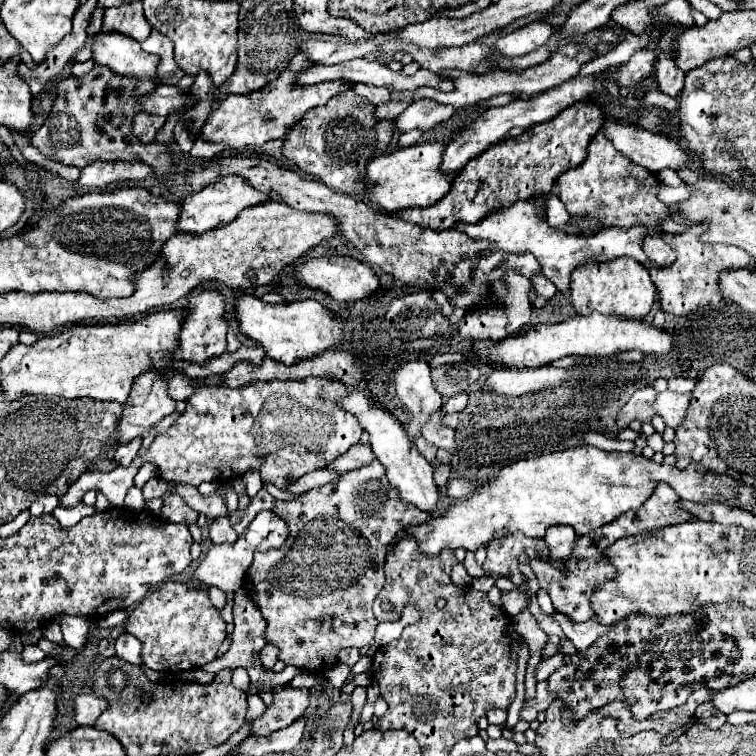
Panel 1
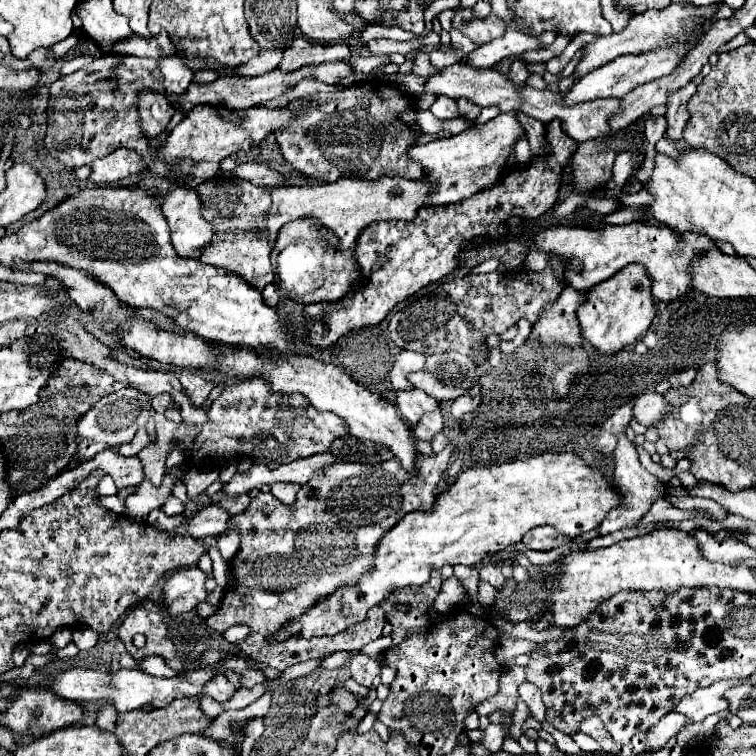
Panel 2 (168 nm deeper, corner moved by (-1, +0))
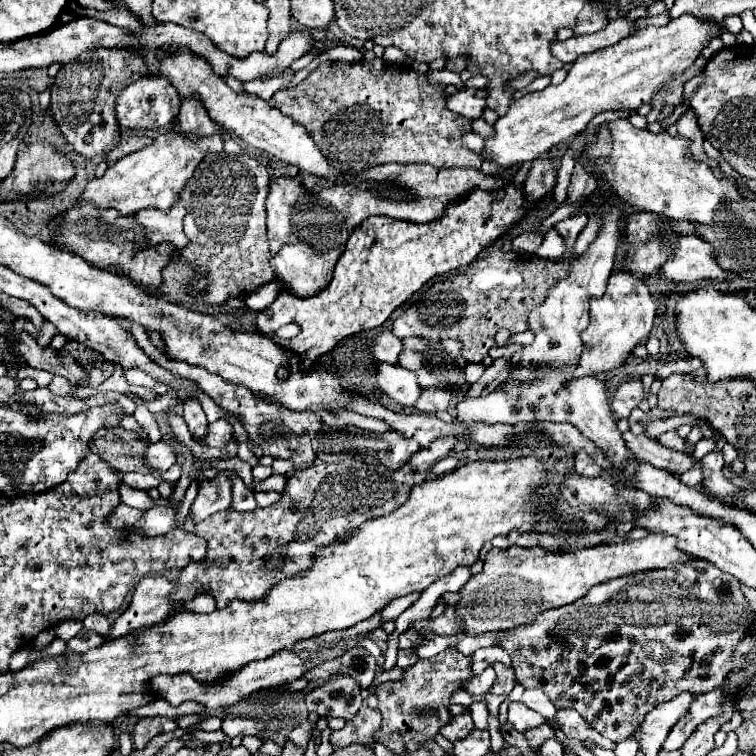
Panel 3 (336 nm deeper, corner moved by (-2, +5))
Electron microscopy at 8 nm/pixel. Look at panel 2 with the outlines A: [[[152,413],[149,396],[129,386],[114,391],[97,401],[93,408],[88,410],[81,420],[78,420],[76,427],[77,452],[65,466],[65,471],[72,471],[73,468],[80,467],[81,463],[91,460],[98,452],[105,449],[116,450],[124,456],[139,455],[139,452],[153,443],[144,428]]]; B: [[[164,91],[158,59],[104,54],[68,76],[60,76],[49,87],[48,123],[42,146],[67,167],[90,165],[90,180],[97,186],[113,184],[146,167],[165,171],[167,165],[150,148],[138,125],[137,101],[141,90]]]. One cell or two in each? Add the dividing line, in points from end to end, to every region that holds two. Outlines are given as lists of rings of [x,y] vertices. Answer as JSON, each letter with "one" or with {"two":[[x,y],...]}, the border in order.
{"A":{"two":[[143,427],[140,426],[136,430],[129,442],[119,445],[114,449]]},"B":{"two":[[90,165],[97,158],[119,147],[127,147],[133,149],[146,166]]}}

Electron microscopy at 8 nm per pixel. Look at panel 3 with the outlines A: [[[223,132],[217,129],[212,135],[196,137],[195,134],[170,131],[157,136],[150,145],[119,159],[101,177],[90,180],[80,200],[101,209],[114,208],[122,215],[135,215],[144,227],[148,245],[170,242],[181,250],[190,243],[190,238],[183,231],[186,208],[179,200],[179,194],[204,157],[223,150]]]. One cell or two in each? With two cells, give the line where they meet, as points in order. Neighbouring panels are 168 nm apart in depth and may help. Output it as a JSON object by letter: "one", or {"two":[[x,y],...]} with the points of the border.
{"A":{"two":[[179,200],[167,209],[147,207],[141,208],[134,214]]}}

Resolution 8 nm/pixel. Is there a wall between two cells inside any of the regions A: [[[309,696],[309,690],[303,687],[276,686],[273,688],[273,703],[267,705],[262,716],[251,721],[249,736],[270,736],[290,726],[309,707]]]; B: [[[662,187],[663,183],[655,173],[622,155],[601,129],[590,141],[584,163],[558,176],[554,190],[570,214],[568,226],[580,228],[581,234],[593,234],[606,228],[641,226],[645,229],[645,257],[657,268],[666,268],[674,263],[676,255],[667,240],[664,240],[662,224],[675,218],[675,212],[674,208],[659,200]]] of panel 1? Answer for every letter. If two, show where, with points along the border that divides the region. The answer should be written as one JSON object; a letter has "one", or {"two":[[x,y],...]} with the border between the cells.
{"A":"one","B":"one"}

